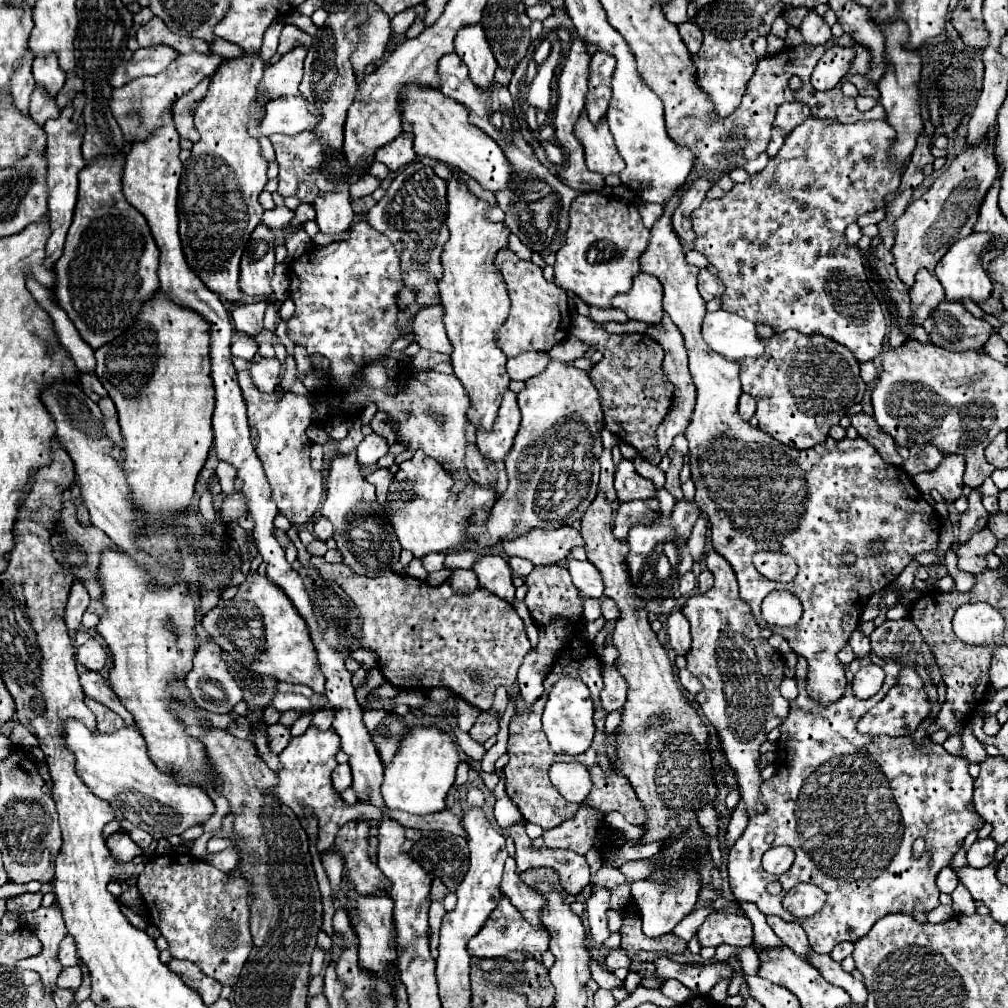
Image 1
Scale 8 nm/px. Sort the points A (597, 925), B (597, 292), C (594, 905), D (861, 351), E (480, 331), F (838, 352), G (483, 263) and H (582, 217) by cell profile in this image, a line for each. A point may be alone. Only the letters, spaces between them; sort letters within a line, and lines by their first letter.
A C
B H
D
E G
F

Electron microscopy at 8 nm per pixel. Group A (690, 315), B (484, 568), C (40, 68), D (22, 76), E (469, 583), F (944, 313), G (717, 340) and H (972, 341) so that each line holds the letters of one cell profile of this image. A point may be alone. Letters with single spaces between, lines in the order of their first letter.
A
B
C
D
E
F H
G

